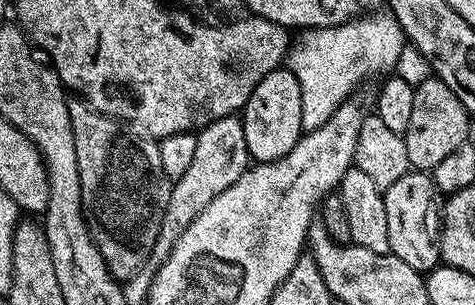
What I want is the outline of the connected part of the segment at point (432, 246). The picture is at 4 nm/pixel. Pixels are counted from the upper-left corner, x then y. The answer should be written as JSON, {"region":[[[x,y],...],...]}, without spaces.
{"region":[[[411,171],[391,183],[389,189],[384,190],[385,206],[387,207],[387,239],[389,240],[389,252],[403,259],[404,263],[413,267],[422,275],[442,264],[441,260],[441,215],[443,212],[443,194],[433,182],[432,176],[425,171]]]}

